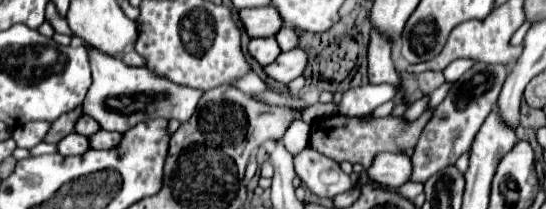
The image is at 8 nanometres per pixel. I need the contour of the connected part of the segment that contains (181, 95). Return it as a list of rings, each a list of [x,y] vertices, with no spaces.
[[[83,44],[89,54],[89,64],[93,72],[93,84],[85,98],[85,114],[95,118],[103,130],[115,130],[115,132],[127,132],[129,128],[137,126],[145,120],[165,118],[165,120],[179,120],[181,124],[191,118],[197,106],[197,90],[189,86],[179,86],[171,82],[165,76],[155,74],[147,66],[135,68],[127,66],[121,60],[103,54],[101,50],[95,50],[89,44]]]

